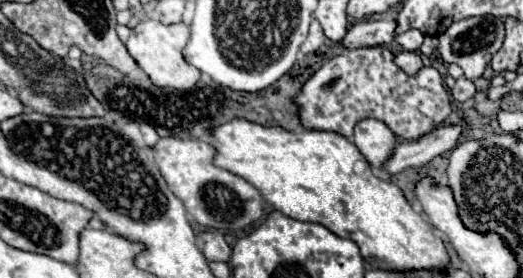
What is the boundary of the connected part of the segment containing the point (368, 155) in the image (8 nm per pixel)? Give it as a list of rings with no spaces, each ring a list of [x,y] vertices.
[[[377,119],[359,121],[353,131],[353,143],[375,169],[381,169],[381,165],[385,163],[385,159],[389,159],[389,153],[393,153],[397,145],[395,133]]]

